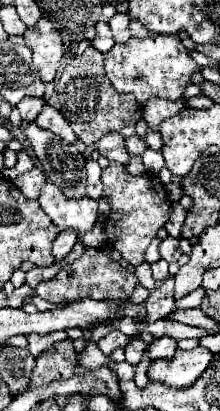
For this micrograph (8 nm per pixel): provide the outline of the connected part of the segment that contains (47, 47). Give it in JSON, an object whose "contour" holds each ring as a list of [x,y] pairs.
{"contour":[[[42,17],[34,27],[26,29],[24,39],[26,45],[34,51],[34,65],[40,71],[40,79],[44,83],[54,81],[60,61],[66,53],[66,45],[56,23],[52,23],[48,17]]]}

